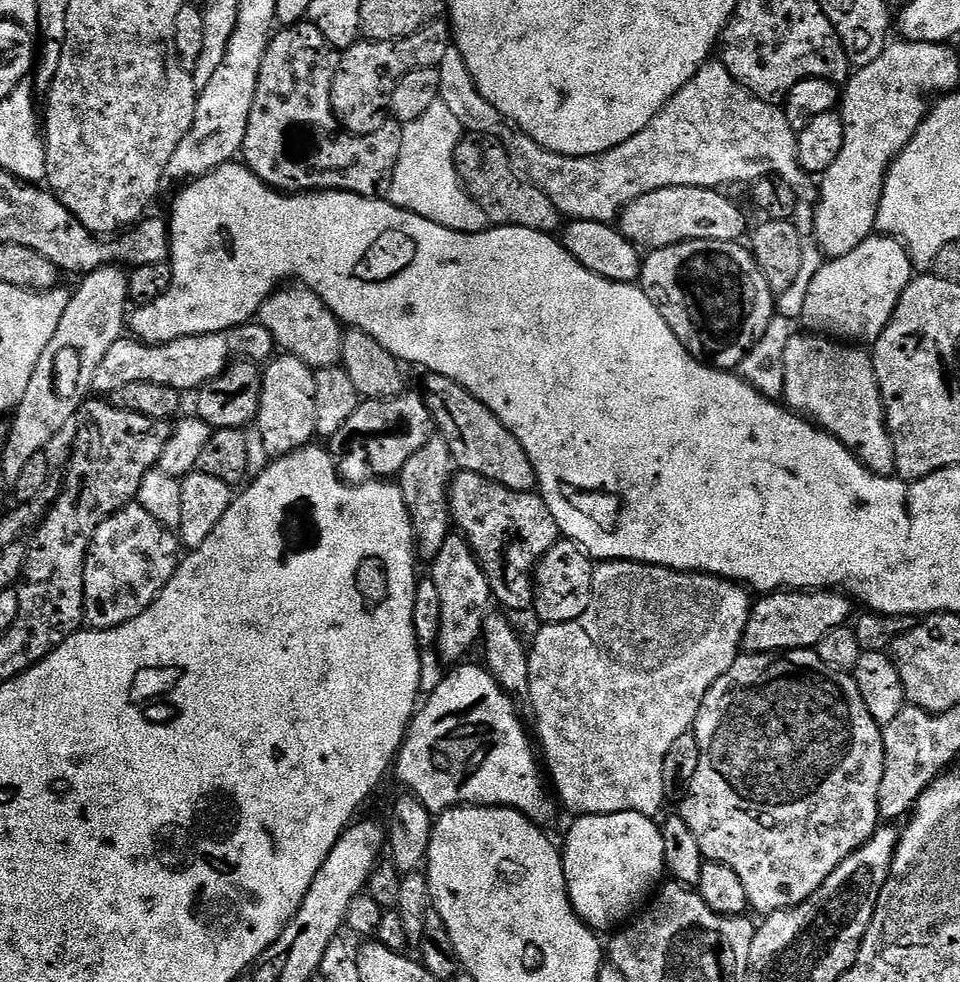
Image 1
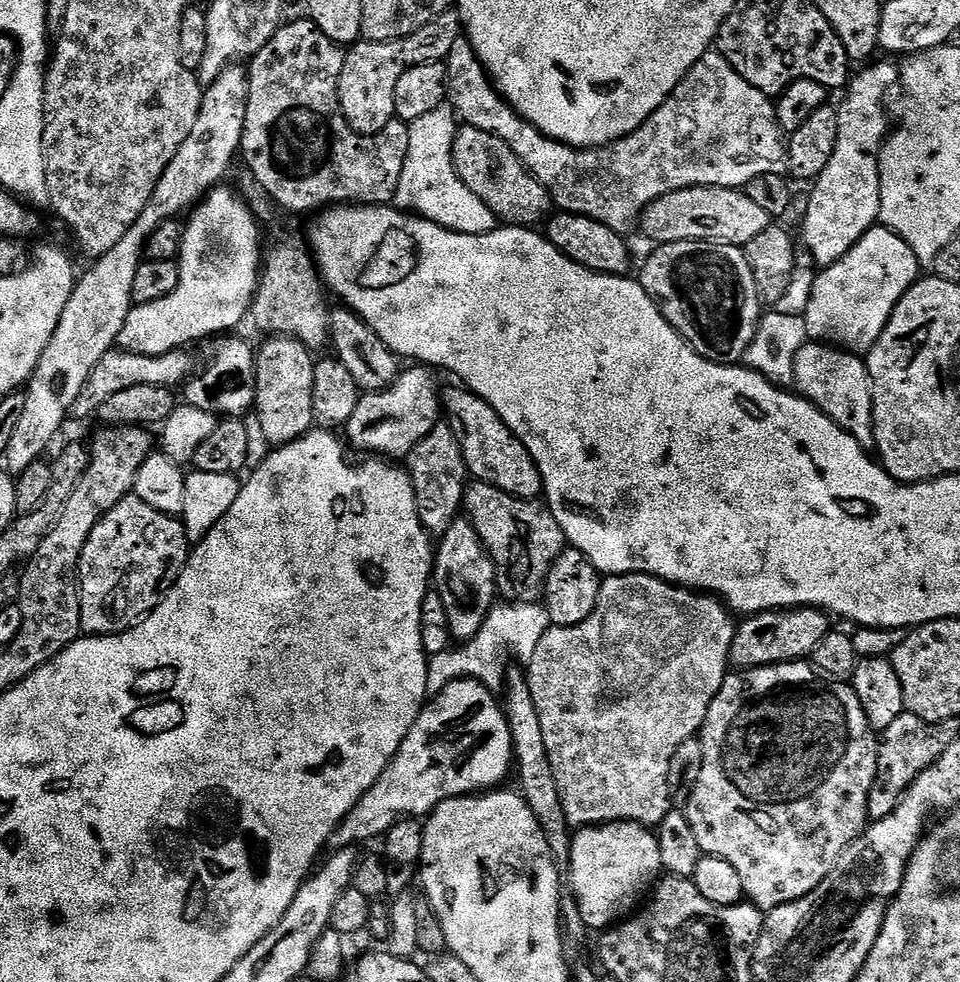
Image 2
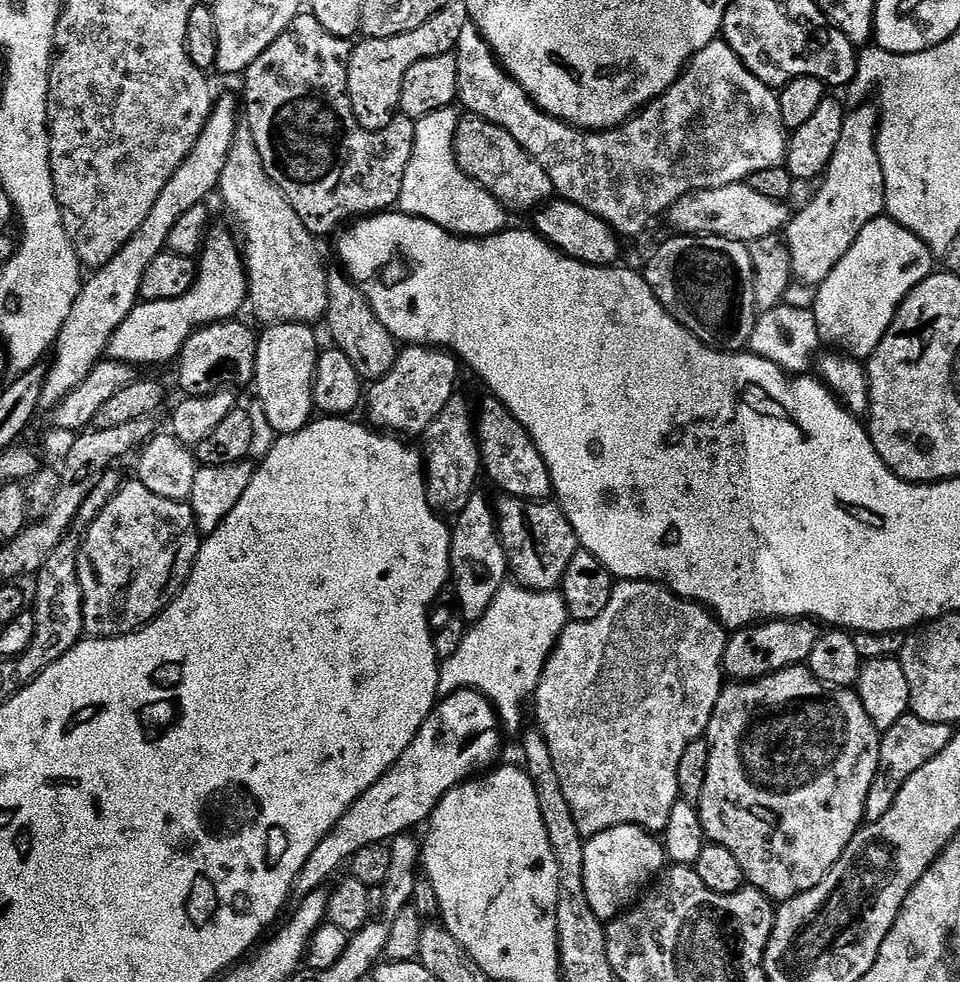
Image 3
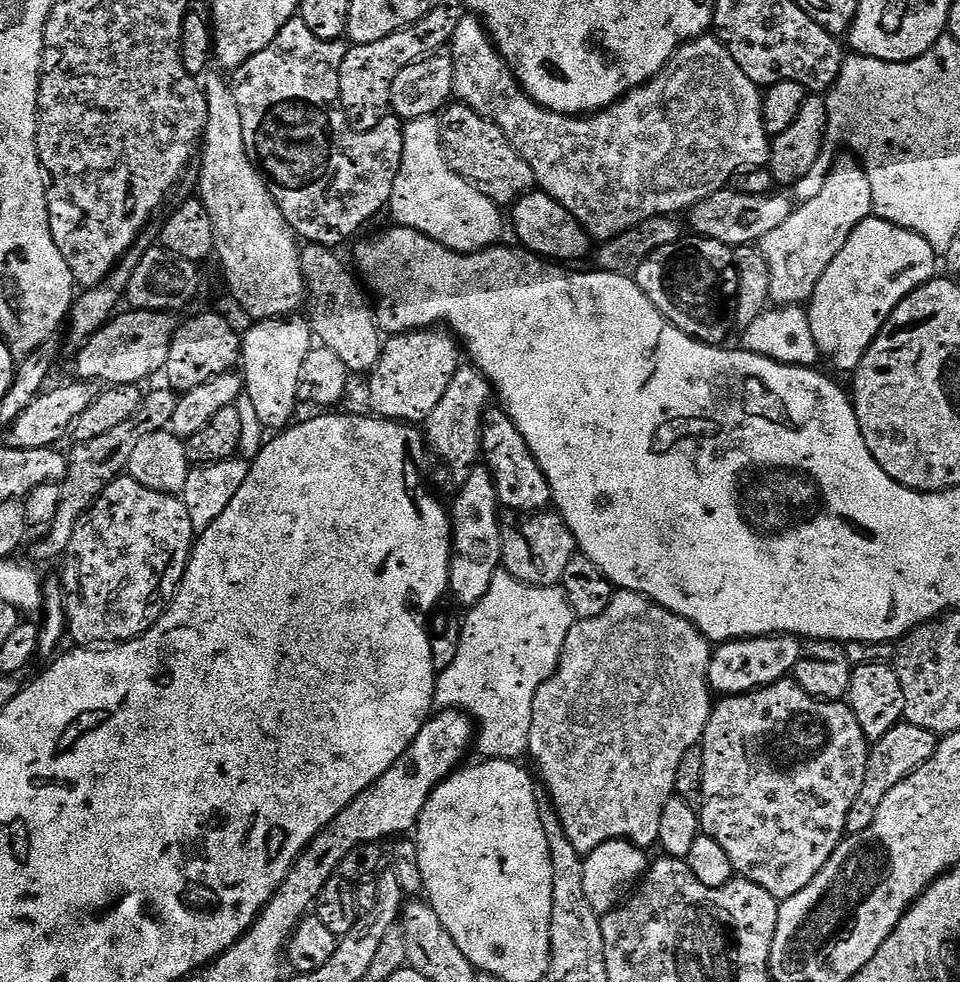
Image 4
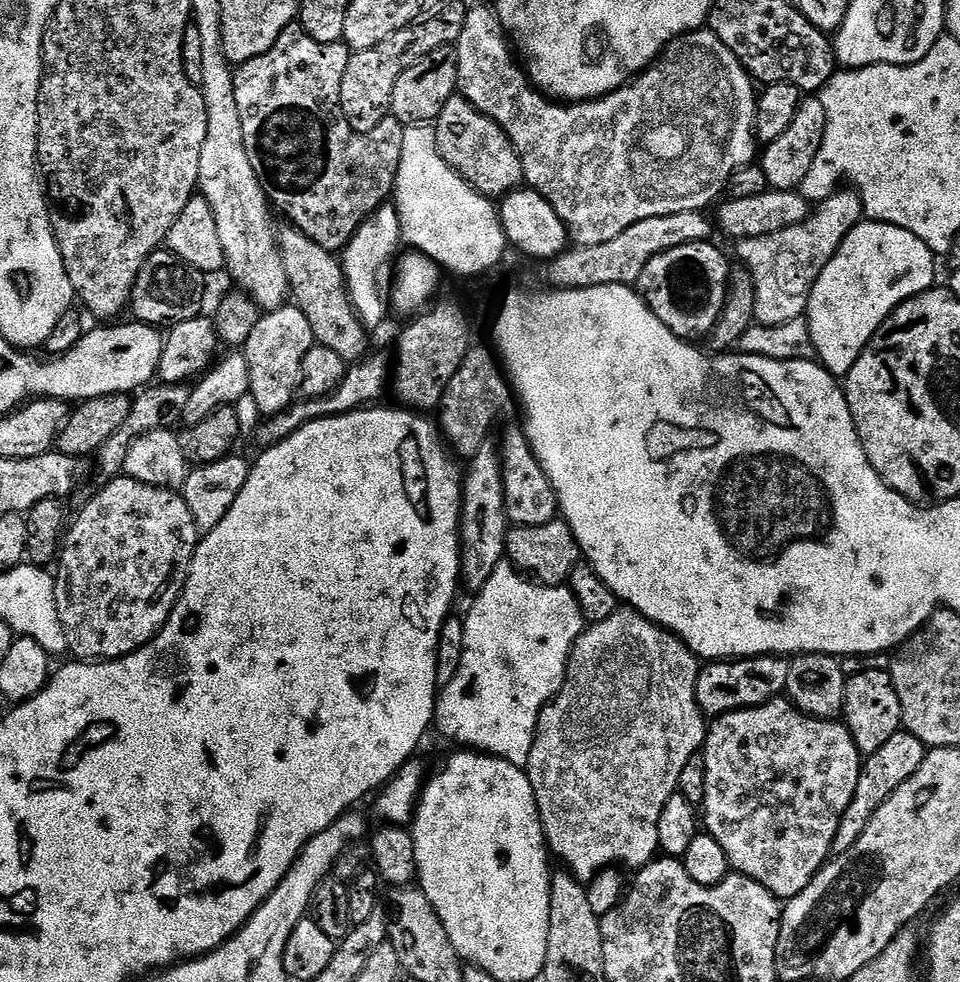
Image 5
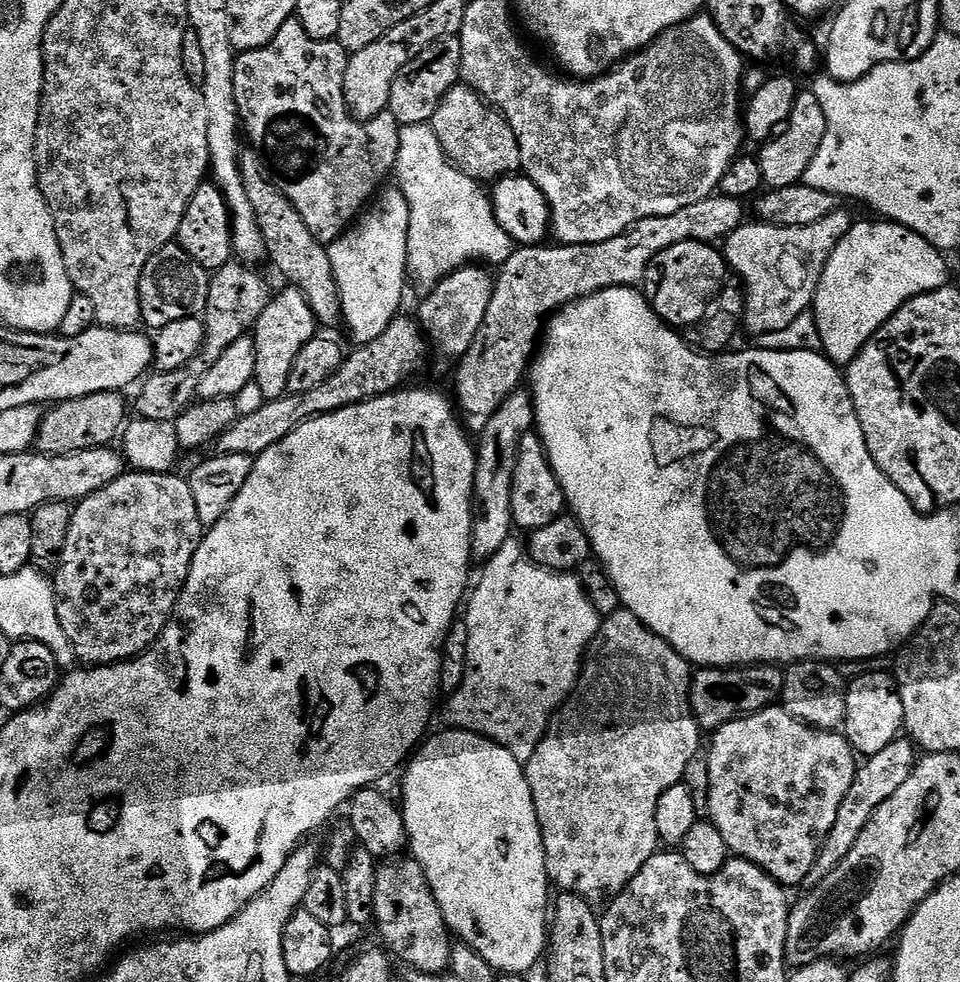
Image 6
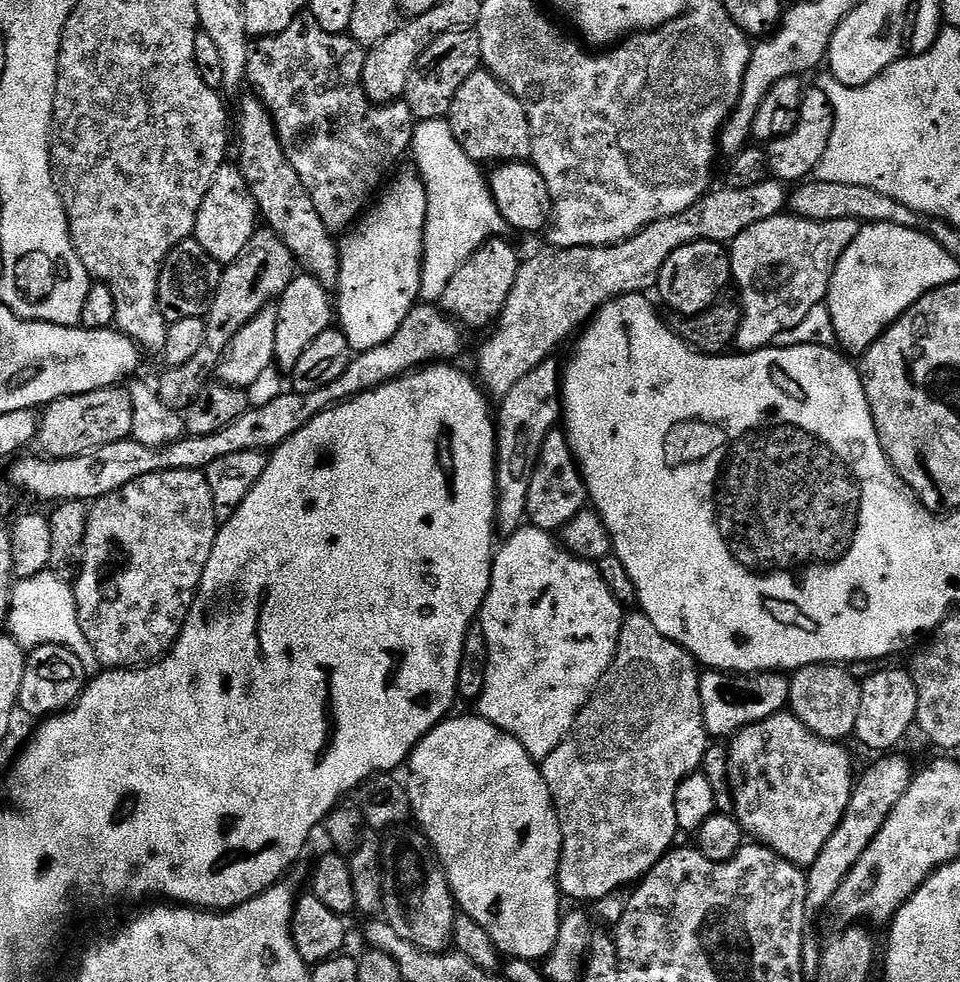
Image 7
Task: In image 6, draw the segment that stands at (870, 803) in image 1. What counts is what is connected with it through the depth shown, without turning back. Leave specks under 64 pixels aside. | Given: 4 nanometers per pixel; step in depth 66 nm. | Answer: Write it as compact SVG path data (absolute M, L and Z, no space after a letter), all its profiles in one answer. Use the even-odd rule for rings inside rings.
M769 706L761 712L755 712L749 716L740 716L737 720L723 724L721 728L711 733L712 745L706 748L706 757L709 762L709 790L706 797L710 822L722 834L722 838L728 844L729 849L739 859L748 860L751 864L757 864L764 869L768 875L785 886L800 884L808 876L808 871L817 867L820 858L820 849L823 848L825 840L832 832L838 818L838 806L842 804L842 798L850 790L850 786L856 777L858 767L857 753L852 751L852 745L839 731L821 730L795 720L782 706Z

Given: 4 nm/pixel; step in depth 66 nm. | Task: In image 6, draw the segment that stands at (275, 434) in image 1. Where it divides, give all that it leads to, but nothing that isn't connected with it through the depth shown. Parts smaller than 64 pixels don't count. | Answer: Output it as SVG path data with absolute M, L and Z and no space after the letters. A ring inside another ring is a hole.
M288 286L268 304L257 321L252 337L256 350L256 378L265 401L278 400L287 393L289 374L297 354L317 335L318 321L304 293L296 286Z

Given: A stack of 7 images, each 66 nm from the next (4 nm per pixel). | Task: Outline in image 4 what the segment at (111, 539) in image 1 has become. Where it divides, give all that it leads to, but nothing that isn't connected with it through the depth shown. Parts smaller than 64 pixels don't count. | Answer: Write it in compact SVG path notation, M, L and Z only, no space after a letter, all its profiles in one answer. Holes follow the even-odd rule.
M129 474L110 481L94 505L77 522L70 538L66 556L76 563L76 584L80 587L84 604L67 605L67 635L71 639L73 636L80 646L115 646L144 636L176 599L193 544L190 514L184 509L183 499L179 495L156 493Z

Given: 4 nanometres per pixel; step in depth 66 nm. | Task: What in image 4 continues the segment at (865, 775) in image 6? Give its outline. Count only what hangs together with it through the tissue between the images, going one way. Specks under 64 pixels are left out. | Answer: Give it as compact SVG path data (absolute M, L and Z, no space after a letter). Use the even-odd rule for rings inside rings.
M901 722L890 730L886 730L886 734L882 734L882 738L871 745L864 785L862 790L858 790L858 798L848 815L849 833L864 832L870 826L870 822L874 822L874 814L878 810L878 806L882 806L884 795L890 790L894 790L894 786L898 786L898 782L902 782L907 776L914 774L914 770L921 768L936 753L937 743L937 733L922 730L922 726Z

